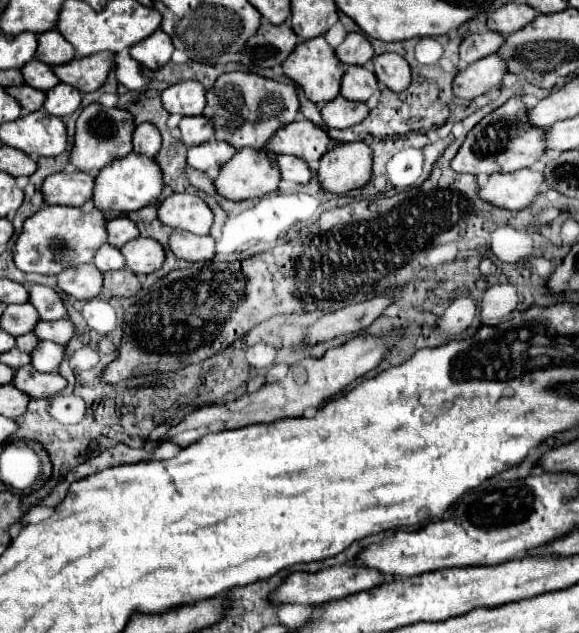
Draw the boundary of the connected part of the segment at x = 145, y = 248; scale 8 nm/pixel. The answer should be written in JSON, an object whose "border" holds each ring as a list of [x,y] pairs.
{"border":[[[137,237],[137,239],[129,241],[119,251],[123,253],[123,257],[127,261],[127,267],[135,275],[153,273],[153,271],[161,269],[163,261],[165,261],[163,247],[157,245],[157,241],[149,241],[149,239],[143,239],[143,237]]]}

